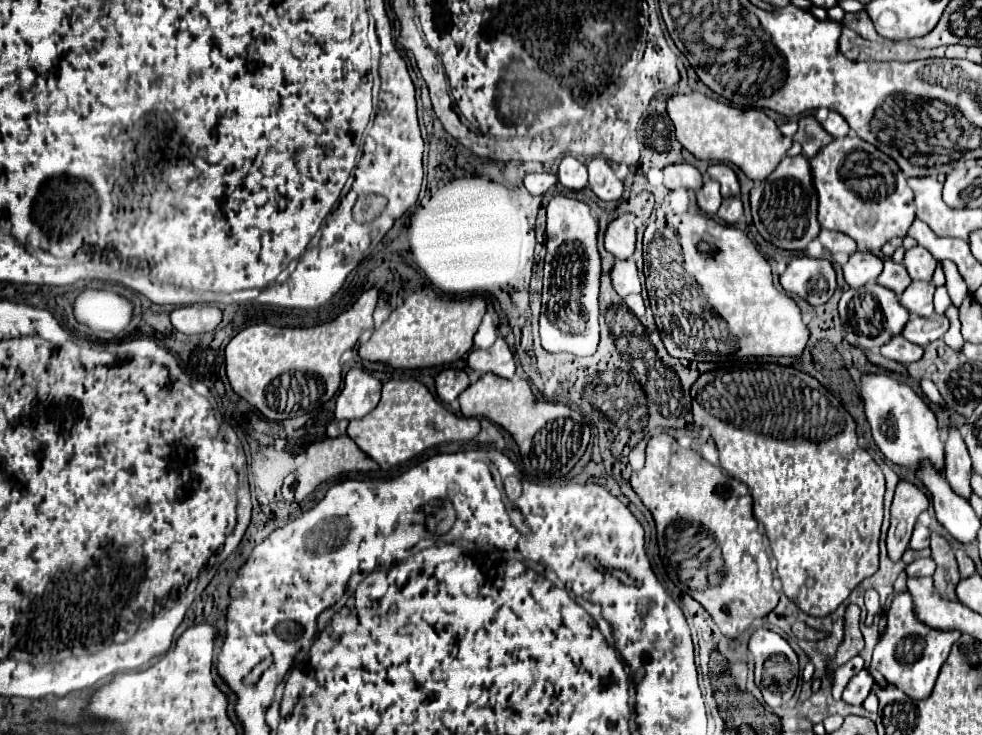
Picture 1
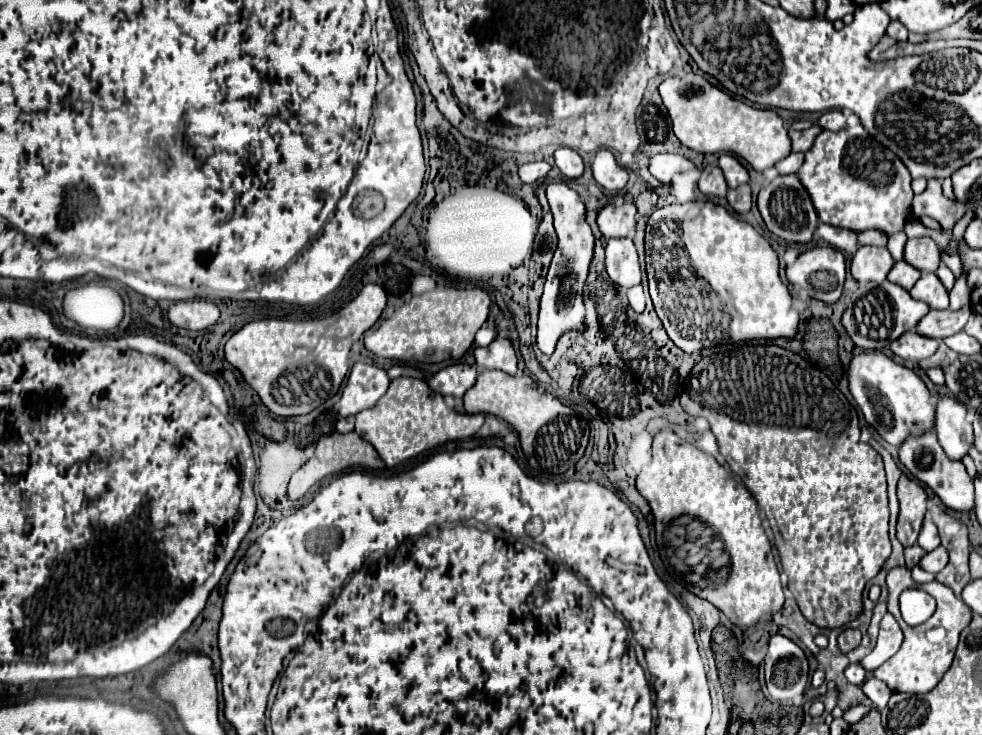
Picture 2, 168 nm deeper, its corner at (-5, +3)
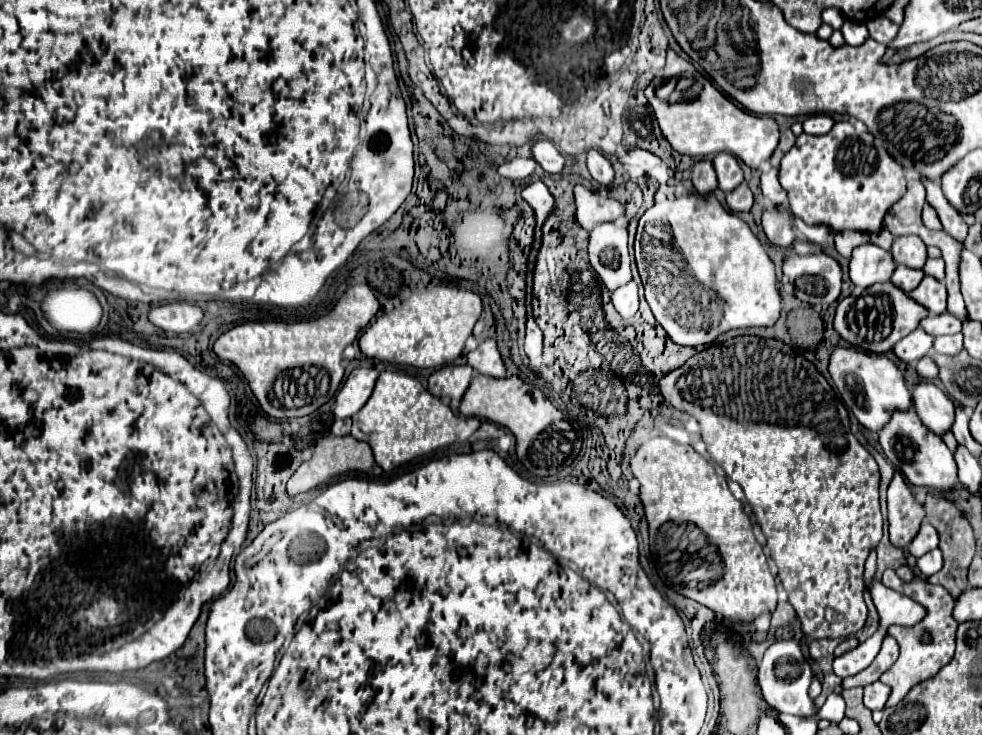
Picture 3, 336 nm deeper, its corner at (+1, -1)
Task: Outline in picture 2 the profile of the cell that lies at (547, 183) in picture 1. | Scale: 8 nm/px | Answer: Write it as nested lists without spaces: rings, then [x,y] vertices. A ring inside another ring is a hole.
[[[528,162],[528,164],[522,164],[522,166],[518,168],[518,176],[520,176],[520,180],[526,182],[526,184],[538,182],[538,180],[544,178],[548,172],[550,172],[550,164],[548,164],[548,162]]]

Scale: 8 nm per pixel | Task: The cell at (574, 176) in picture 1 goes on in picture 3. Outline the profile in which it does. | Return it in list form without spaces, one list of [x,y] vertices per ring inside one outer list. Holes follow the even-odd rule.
[[[538,140],[532,146],[534,160],[550,174],[560,174],[564,170],[564,156],[558,152],[558,148],[550,140]]]

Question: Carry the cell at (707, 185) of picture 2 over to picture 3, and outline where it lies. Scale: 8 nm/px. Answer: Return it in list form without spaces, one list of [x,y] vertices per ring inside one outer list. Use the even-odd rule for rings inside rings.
[[[702,160],[692,168],[692,184],[694,184],[696,192],[702,196],[706,196],[718,188],[716,172],[714,172],[710,160]]]

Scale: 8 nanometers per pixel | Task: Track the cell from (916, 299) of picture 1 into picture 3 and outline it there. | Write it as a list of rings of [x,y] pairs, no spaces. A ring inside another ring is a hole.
[[[924,276],[922,282],[908,292],[912,300],[918,300],[918,304],[926,306],[932,314],[942,314],[946,310],[946,286],[932,276]]]

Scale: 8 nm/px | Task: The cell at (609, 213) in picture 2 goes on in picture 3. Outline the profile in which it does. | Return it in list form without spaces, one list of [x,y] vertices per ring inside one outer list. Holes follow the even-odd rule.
[[[574,186],[574,198],[576,198],[576,220],[582,228],[588,232],[602,222],[618,222],[624,218],[624,206],[612,198],[602,200],[598,192],[586,188],[586,186]]]

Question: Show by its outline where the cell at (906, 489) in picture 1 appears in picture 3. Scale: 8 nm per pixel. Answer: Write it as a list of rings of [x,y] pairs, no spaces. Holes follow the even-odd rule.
[[[894,474],[888,486],[888,522],[890,522],[890,542],[898,548],[906,548],[918,534],[920,522],[924,518],[922,504],[916,502],[904,476]]]

